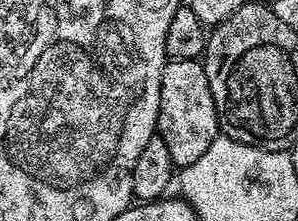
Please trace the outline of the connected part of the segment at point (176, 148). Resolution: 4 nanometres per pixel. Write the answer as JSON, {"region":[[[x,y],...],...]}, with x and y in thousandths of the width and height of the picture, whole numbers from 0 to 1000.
{"region":[[[664,267],[567,271],[540,317],[523,620],[560,652],[581,747],[594,760],[654,742],[654,724],[668,724],[668,706],[681,706],[681,688],[695,688],[735,620],[708,380],[695,380],[695,326]]]}

